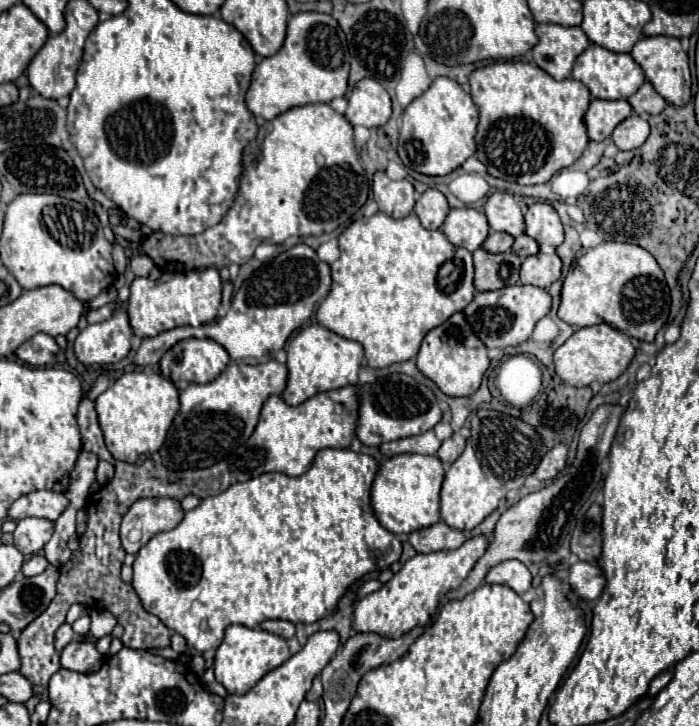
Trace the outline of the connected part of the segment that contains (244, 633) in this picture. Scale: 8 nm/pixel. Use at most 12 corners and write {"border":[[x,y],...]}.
{"border":[[231,625],[215,679],[245,695],[291,657],[287,641]]}

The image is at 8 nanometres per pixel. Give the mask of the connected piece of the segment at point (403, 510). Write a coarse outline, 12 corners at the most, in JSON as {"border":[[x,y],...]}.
{"border":[[439,457],[385,459],[371,487],[375,517],[409,535],[439,523]]}

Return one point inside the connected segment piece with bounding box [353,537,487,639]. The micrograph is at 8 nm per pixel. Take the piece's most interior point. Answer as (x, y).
(410, 599)

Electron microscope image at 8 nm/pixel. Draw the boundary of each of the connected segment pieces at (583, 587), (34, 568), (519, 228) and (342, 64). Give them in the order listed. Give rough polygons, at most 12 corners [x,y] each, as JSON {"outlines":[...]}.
{"outlines":[[[577,561],[569,585],[579,599],[595,601],[605,587],[603,571]],[[33,555],[25,563],[23,575],[41,575],[49,561],[43,555]],[[493,193],[485,215],[493,231],[519,237],[521,205],[511,193]],[[325,13],[289,19],[257,63],[253,115],[347,93],[349,49]]]}

